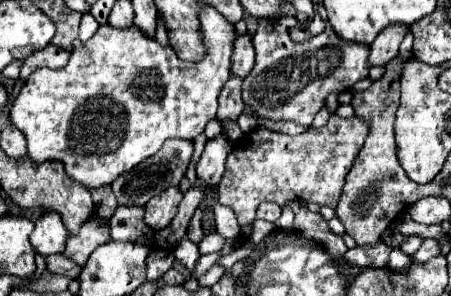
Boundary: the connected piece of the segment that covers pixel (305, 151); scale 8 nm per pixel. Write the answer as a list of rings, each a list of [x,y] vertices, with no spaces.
[[[331,115],[323,127],[311,127],[301,135],[253,129],[233,145],[227,157],[227,169],[217,187],[219,203],[237,213],[241,227],[255,221],[255,209],[263,201],[277,203],[279,207],[289,205],[289,201],[301,201],[335,209],[345,175],[349,173],[365,137],[367,123],[363,119],[343,119],[339,115]]]

